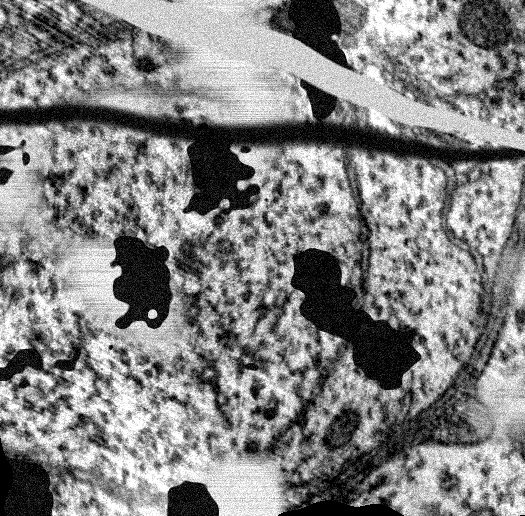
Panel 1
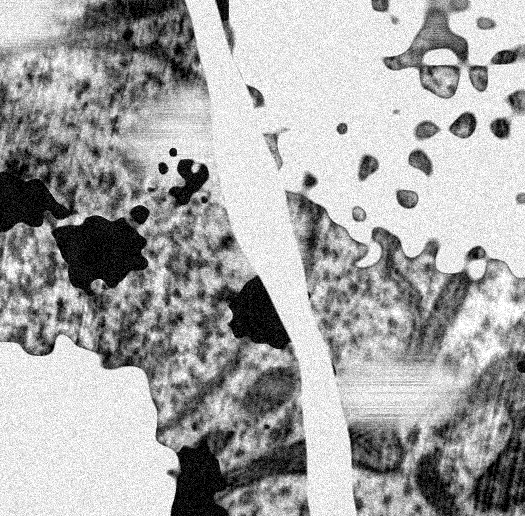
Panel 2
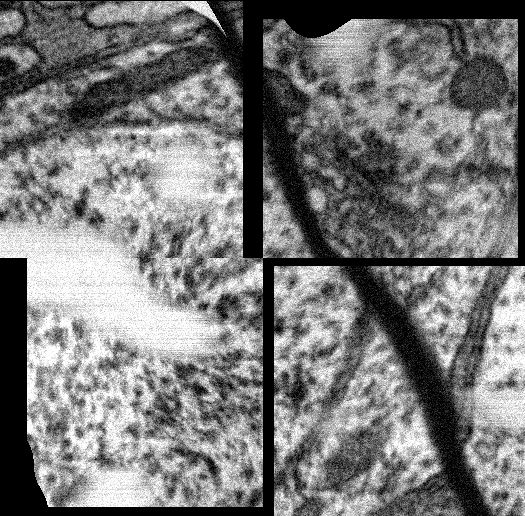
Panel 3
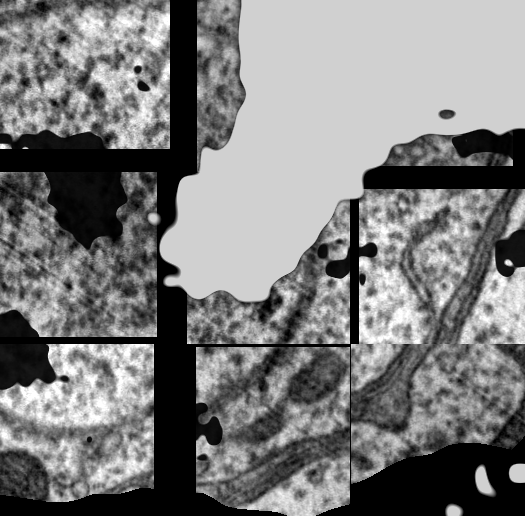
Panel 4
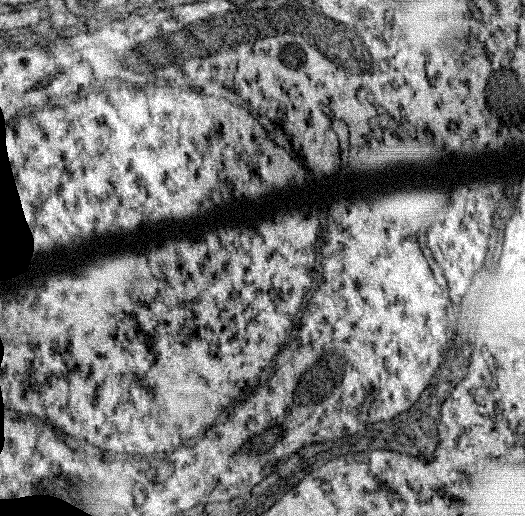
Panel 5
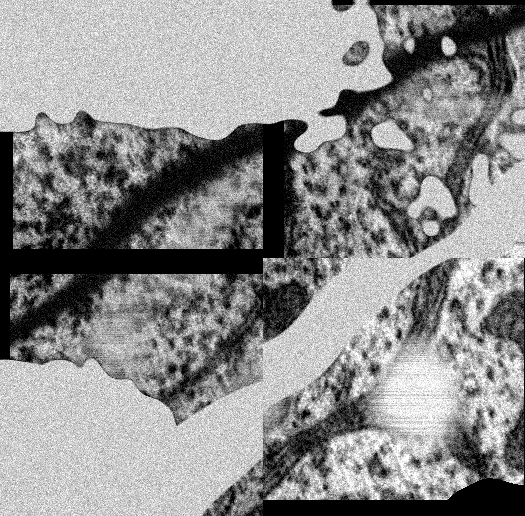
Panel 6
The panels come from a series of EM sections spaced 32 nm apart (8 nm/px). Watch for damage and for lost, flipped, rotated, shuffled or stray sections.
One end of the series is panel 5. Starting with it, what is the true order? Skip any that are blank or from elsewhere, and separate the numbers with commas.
5, 4, 3, 6, 2, 1

